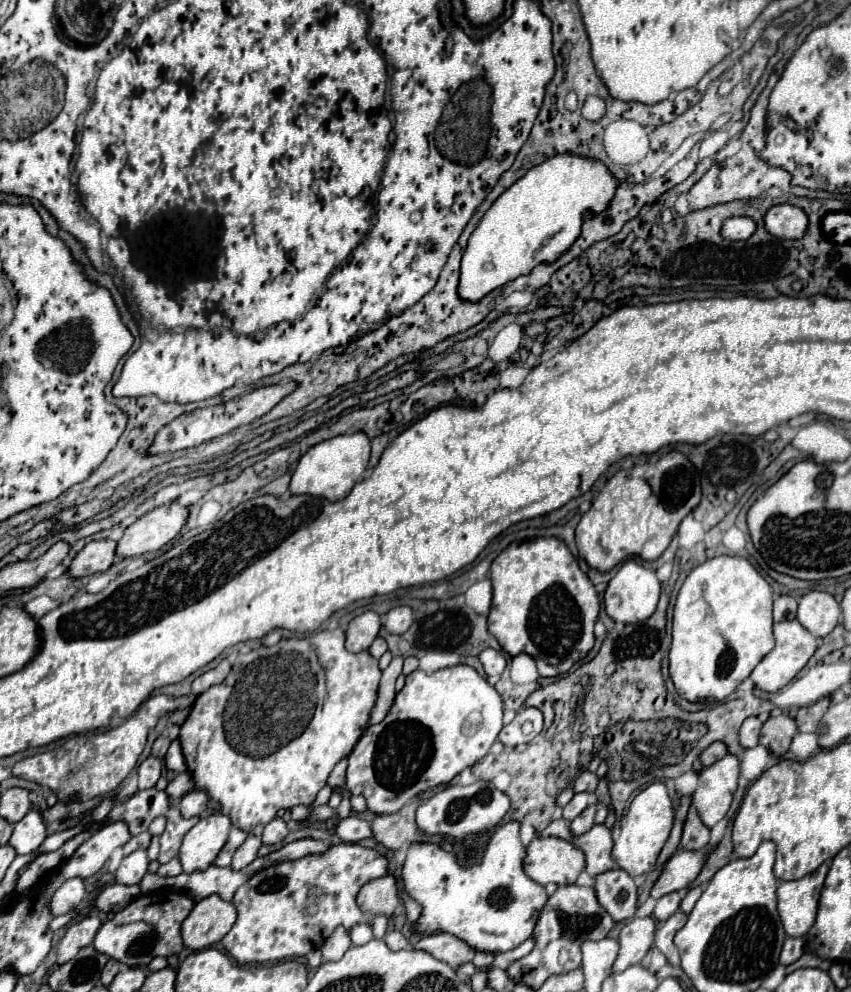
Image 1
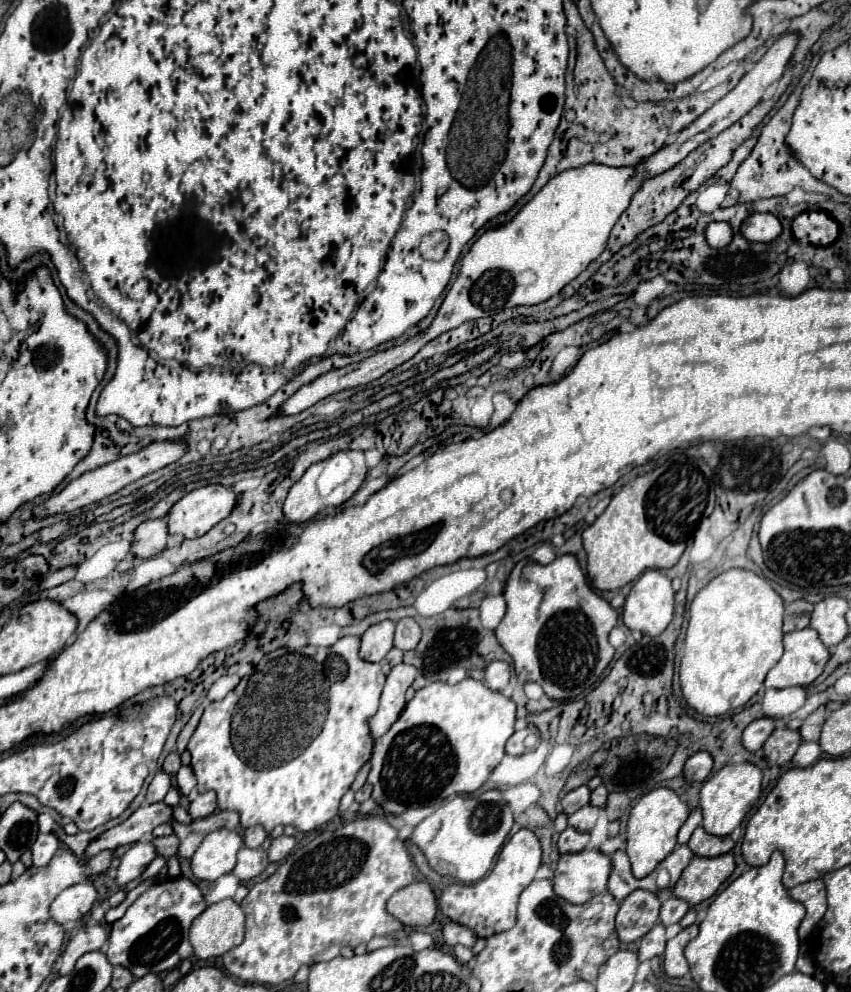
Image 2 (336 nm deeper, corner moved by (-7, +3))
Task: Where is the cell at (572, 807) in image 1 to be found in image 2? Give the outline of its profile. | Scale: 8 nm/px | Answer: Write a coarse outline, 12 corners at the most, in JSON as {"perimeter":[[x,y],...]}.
{"perimeter":[[584,805],[568,817],[568,825],[590,831],[600,807]]}

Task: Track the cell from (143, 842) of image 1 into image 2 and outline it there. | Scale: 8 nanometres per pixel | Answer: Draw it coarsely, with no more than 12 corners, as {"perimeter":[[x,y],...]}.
{"perimeter":[[156,837],[152,845],[160,857],[172,857],[178,851],[178,837]]}

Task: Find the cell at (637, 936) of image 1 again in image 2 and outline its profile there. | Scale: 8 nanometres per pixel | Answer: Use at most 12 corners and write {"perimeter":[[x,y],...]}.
{"perimeter":[[656,923],[640,941],[638,959],[664,953],[664,925]]}

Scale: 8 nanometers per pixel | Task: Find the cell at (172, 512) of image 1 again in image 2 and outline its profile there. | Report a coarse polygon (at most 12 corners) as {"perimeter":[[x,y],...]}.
{"perimeter":[[186,493],[166,515],[168,533],[196,539],[226,519],[236,493]]}

